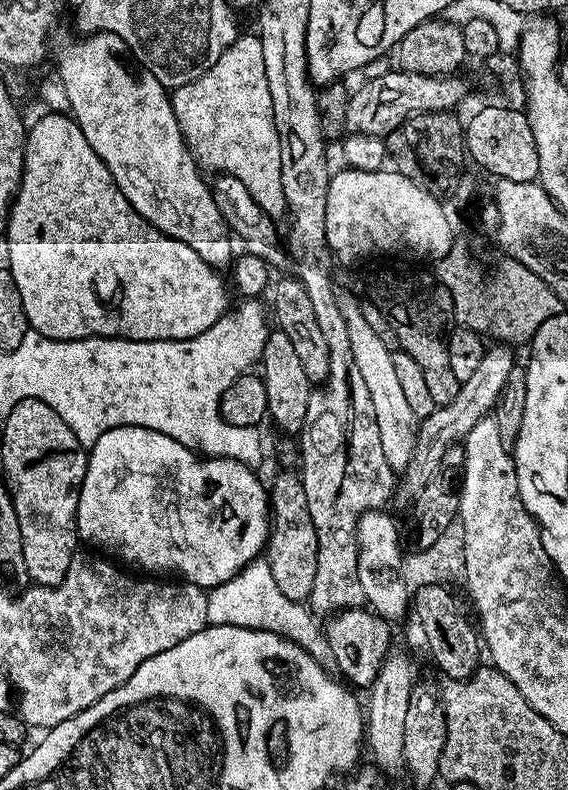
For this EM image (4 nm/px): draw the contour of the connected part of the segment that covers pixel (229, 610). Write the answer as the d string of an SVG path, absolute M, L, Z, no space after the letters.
M267 559L253 560L237 576L211 589L208 592L206 614L209 625L233 624L239 628L253 628L285 636L290 642L302 646L302 650L309 652L329 674L337 671L334 650L330 650L325 629L316 621L319 619L311 607L305 606L299 600L286 598L286 594L278 590L278 586L274 583L274 574L270 574Z

